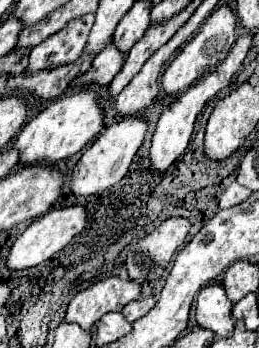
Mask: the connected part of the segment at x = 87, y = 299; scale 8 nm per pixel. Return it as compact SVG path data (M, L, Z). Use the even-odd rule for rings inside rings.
M119 276L101 278L89 288L81 290L69 302L65 320L77 322L83 330L91 326L107 312L123 310L123 306L141 296L141 284L135 280L121 280Z

